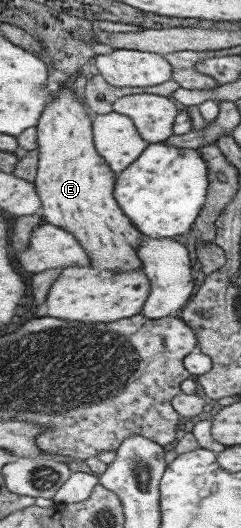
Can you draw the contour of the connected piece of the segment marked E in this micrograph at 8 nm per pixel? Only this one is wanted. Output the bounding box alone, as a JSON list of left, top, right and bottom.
[33,85,142,271]

